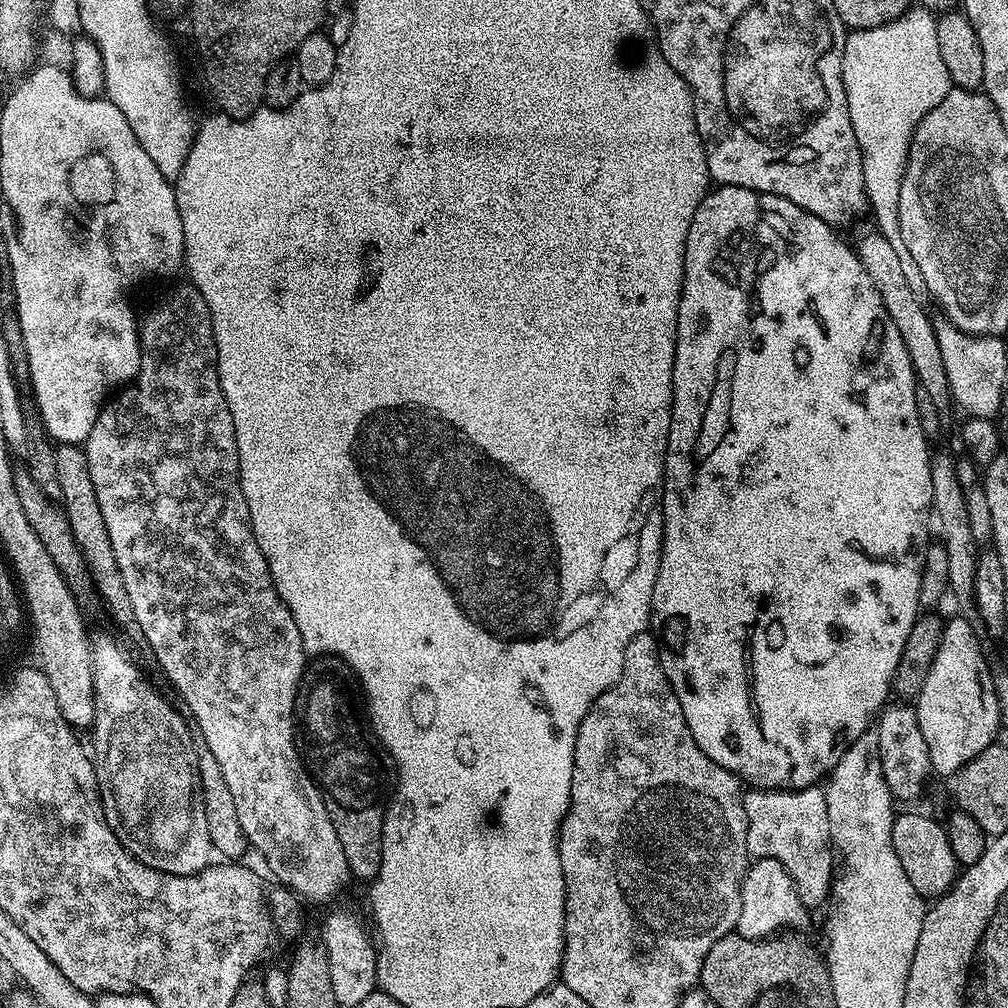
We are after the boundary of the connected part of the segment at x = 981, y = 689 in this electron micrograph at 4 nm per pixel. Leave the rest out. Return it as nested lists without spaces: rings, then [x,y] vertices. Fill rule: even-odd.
[[[952,620],[943,625],[941,642],[934,656],[930,674],[920,695],[914,700],[918,726],[926,738],[932,771],[938,777],[955,777],[982,750],[986,750],[1001,731],[1000,707],[994,690],[993,669],[988,669],[989,657],[980,651],[981,637],[976,636],[968,620]]]

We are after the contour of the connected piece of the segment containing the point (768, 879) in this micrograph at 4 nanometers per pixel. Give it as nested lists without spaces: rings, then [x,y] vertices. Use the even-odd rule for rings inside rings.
[[[774,858],[756,860],[744,874],[742,882],[742,910],[738,914],[735,931],[751,940],[771,938],[781,930],[796,930],[804,920],[806,909],[798,898],[792,880],[782,862]]]

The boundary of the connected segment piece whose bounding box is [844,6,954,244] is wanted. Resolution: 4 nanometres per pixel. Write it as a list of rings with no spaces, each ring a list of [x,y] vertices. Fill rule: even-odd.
[[[923,6],[917,8],[882,26],[849,31],[844,42],[844,89],[850,122],[854,126],[854,138],[858,138],[862,154],[867,207],[876,219],[875,231],[881,232],[886,242],[891,244],[896,244],[902,238],[898,222],[898,198],[902,198],[902,178],[908,165],[908,151],[914,130],[918,122],[922,122],[922,118],[930,114],[930,110],[934,110],[934,106],[938,106],[938,102],[942,102],[942,98],[946,98],[946,94],[954,87],[946,70],[946,62],[942,62],[942,50],[938,48],[936,16]]]

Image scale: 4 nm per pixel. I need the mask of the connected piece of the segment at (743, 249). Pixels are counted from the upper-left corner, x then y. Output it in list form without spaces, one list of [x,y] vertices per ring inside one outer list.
[[[726,184],[726,185],[723,185],[723,186],[720,186],[720,187],[717,187],[717,188],[716,188],[716,189],[715,189],[715,190],[712,190],[712,191],[709,191],[709,193],[708,193],[708,195],[707,195],[707,196],[705,196],[705,197],[704,197],[704,200],[703,200],[703,201],[702,201],[702,202],[701,202],[701,203],[700,203],[700,205],[699,205],[699,206],[698,206],[698,210],[697,210],[697,211],[696,211],[696,213],[695,213],[695,214],[694,214],[694,222],[690,222],[690,223],[688,223],[688,225],[689,225],[689,226],[690,226],[690,234],[689,234],[689,235],[688,235],[688,237],[687,237],[687,238],[686,238],[686,246],[685,246],[685,247],[684,247],[684,258],[683,258],[683,261],[682,261],[682,263],[683,263],[683,266],[684,266],[684,289],[683,289],[683,290],[682,290],[682,294],[681,294],[681,295],[680,295],[680,305],[679,305],[679,306],[678,306],[678,322],[677,322],[677,323],[676,323],[676,357],[675,357],[675,358],[674,358],[674,374],[673,374],[673,375],[672,375],[672,421],[671,421],[671,422],[670,422],[670,434],[669,434],[669,435],[668,435],[668,449],[667,449],[667,450],[666,450],[666,458],[665,458],[665,459],[664,459],[664,541],[663,541],[663,542],[662,542],[662,546],[661,546],[661,547],[660,547],[660,569],[659,569],[659,570],[658,570],[658,574],[657,574],[657,575],[656,575],[656,581],[655,581],[655,582],[654,582],[654,594],[653,594],[653,595],[652,595],[652,614],[651,614],[651,617],[650,617],[650,628],[651,628],[651,631],[652,631],[652,632],[653,632],[653,633],[654,633],[654,635],[655,635],[655,637],[656,637],[656,639],[657,639],[657,641],[658,641],[658,643],[659,643],[659,645],[660,645],[660,665],[661,665],[661,666],[662,666],[662,670],[663,670],[663,671],[664,671],[664,673],[665,673],[665,674],[666,674],[666,678],[667,678],[667,679],[668,679],[668,681],[669,681],[669,682],[670,682],[670,686],[671,686],[671,687],[672,687],[672,689],[673,689],[673,690],[674,690],[674,694],[675,694],[675,695],[676,695],[676,697],[677,697],[677,698],[678,698],[678,702],[679,702],[679,703],[680,703],[680,705],[681,705],[681,706],[682,706],[682,714],[683,714],[683,715],[684,715],[684,717],[685,717],[685,718],[686,718],[686,726],[690,726],[690,734],[694,734],[694,742],[698,742],[698,746],[699,746],[699,747],[700,747],[700,749],[701,749],[701,750],[702,750],[702,754],[706,754],[706,758],[710,758],[710,759],[711,759],[711,760],[713,760],[713,761],[714,761],[714,762],[718,762],[718,766],[722,766],[722,767],[723,767],[723,768],[725,768],[725,770],[726,770],[726,771],[728,771],[728,772],[733,772],[733,774],[735,774],[735,775],[736,775],[736,777],[737,777],[737,778],[739,778],[739,779],[740,779],[740,780],[741,780],[741,781],[744,781],[744,782],[747,782],[747,780],[749,780],[749,782],[750,782],[750,783],[752,783],[752,784],[749,784],[749,785],[752,785],[752,786],[755,786],[755,787],[756,787],[756,788],[767,788],[767,789],[769,789],[769,790],[795,790],[795,789],[797,789],[797,788],[810,788],[810,787],[813,787],[813,786],[816,786],[816,785],[819,785],[819,784],[820,784],[820,783],[821,783],[821,781],[823,781],[823,780],[824,780],[824,779],[825,779],[825,777],[827,777],[827,776],[828,776],[828,775],[829,775],[829,773],[831,773],[831,772],[832,772],[832,770],[833,770],[833,769],[834,769],[834,768],[835,768],[835,767],[836,767],[836,766],[838,766],[838,764],[839,764],[839,760],[840,760],[840,759],[842,759],[842,758],[843,758],[843,757],[844,757],[844,755],[845,755],[845,754],[846,754],[846,750],[847,750],[847,749],[848,749],[848,747],[849,747],[849,746],[850,746],[850,745],[851,745],[851,744],[853,744],[853,742],[855,742],[855,741],[856,741],[856,740],[857,740],[857,739],[858,739],[858,738],[862,738],[862,734],[863,734],[863,733],[864,733],[864,732],[867,732],[867,731],[869,731],[869,729],[871,729],[871,728],[872,728],[872,727],[873,727],[873,724],[874,724],[874,721],[875,721],[875,720],[876,720],[876,719],[877,719],[877,717],[879,717],[879,715],[880,715],[880,713],[881,713],[881,711],[882,711],[882,709],[883,709],[883,708],[884,708],[884,707],[885,707],[885,705],[887,705],[887,704],[888,704],[888,703],[889,703],[889,700],[890,700],[890,697],[888,697],[888,694],[889,694],[889,696],[890,696],[890,693],[891,693],[891,692],[892,692],[892,691],[893,691],[893,680],[894,680],[894,678],[895,678],[895,674],[896,674],[896,667],[897,667],[897,666],[898,666],[898,664],[899,664],[899,662],[900,662],[900,659],[901,659],[901,658],[902,658],[902,652],[903,652],[903,648],[904,648],[904,647],[905,647],[905,646],[906,646],[906,640],[907,640],[907,639],[908,639],[908,637],[909,637],[909,636],[910,636],[910,632],[911,632],[911,628],[912,628],[912,627],[913,627],[913,626],[914,626],[914,625],[915,625],[915,622],[916,622],[916,620],[917,620],[917,619],[918,619],[918,617],[919,617],[919,616],[920,616],[920,615],[921,615],[921,612],[922,612],[922,609],[921,609],[921,607],[920,607],[920,587],[921,587],[921,586],[922,586],[922,570],[923,570],[923,569],[924,569],[924,549],[925,549],[925,548],[927,548],[927,547],[928,547],[928,545],[929,545],[929,543],[930,543],[930,537],[928,537],[928,516],[929,516],[929,520],[930,520],[930,517],[931,517],[931,516],[932,516],[932,515],[933,515],[933,511],[932,511],[932,456],[931,456],[931,455],[930,455],[930,451],[929,451],[929,452],[928,452],[928,444],[930,444],[930,440],[929,440],[929,437],[927,437],[927,436],[925,436],[925,434],[924,434],[924,431],[923,431],[923,430],[922,430],[922,422],[921,422],[921,421],[920,421],[920,419],[919,419],[919,418],[918,418],[918,402],[917,402],[917,401],[916,401],[916,394],[917,394],[917,391],[918,391],[918,385],[917,385],[917,382],[916,382],[916,371],[915,371],[915,370],[914,370],[914,366],[913,366],[913,365],[912,365],[912,362],[911,362],[911,360],[910,360],[910,354],[909,354],[909,353],[908,353],[908,351],[907,351],[907,350],[906,350],[906,342],[902,342],[902,338],[901,338],[901,337],[900,337],[900,335],[899,335],[899,334],[898,334],[898,326],[894,326],[894,318],[890,318],[890,314],[889,314],[889,313],[888,313],[888,311],[887,311],[887,310],[886,310],[886,306],[885,306],[885,305],[884,305],[884,303],[883,303],[883,302],[882,302],[882,298],[881,298],[881,297],[880,297],[880,295],[879,295],[879,294],[878,294],[878,290],[877,290],[877,289],[876,289],[876,287],[875,287],[875,286],[874,286],[874,282],[873,282],[873,281],[872,281],[872,279],[871,279],[871,278],[870,278],[870,274],[866,274],[866,266],[862,266],[862,262],[861,262],[861,261],[860,261],[860,259],[859,259],[859,258],[857,258],[857,257],[856,257],[856,250],[855,250],[855,247],[853,247],[853,245],[852,245],[852,244],[851,244],[851,243],[849,243],[849,244],[847,244],[847,242],[846,242],[846,241],[844,241],[844,240],[843,240],[843,238],[842,238],[842,237],[840,237],[840,236],[839,236],[839,234],[838,234],[838,233],[836,233],[836,232],[839,232],[839,231],[837,231],[837,229],[836,229],[836,228],[835,228],[835,227],[833,227],[833,225],[830,225],[830,224],[828,224],[828,223],[827,223],[827,222],[826,222],[826,221],[823,221],[823,220],[821,220],[821,218],[818,218],[818,217],[817,217],[817,216],[815,216],[815,215],[814,215],[814,214],[810,214],[810,213],[809,213],[809,212],[807,212],[807,211],[806,211],[806,210],[802,210],[802,206],[798,206],[798,205],[797,205],[797,204],[795,204],[795,203],[794,203],[794,202],[790,202],[790,201],[789,201],[789,200],[787,200],[787,199],[786,199],[786,198],[782,198],[782,197],[781,197],[781,196],[775,196],[775,195],[774,195],[774,194],[766,194],[766,193],[765,193],[765,192],[755,192],[755,191],[754,191],[754,190],[750,190],[750,189],[749,189],[749,188],[743,188],[743,187],[742,187],[742,186],[730,186],[730,185],[729,185],[729,184]]]

